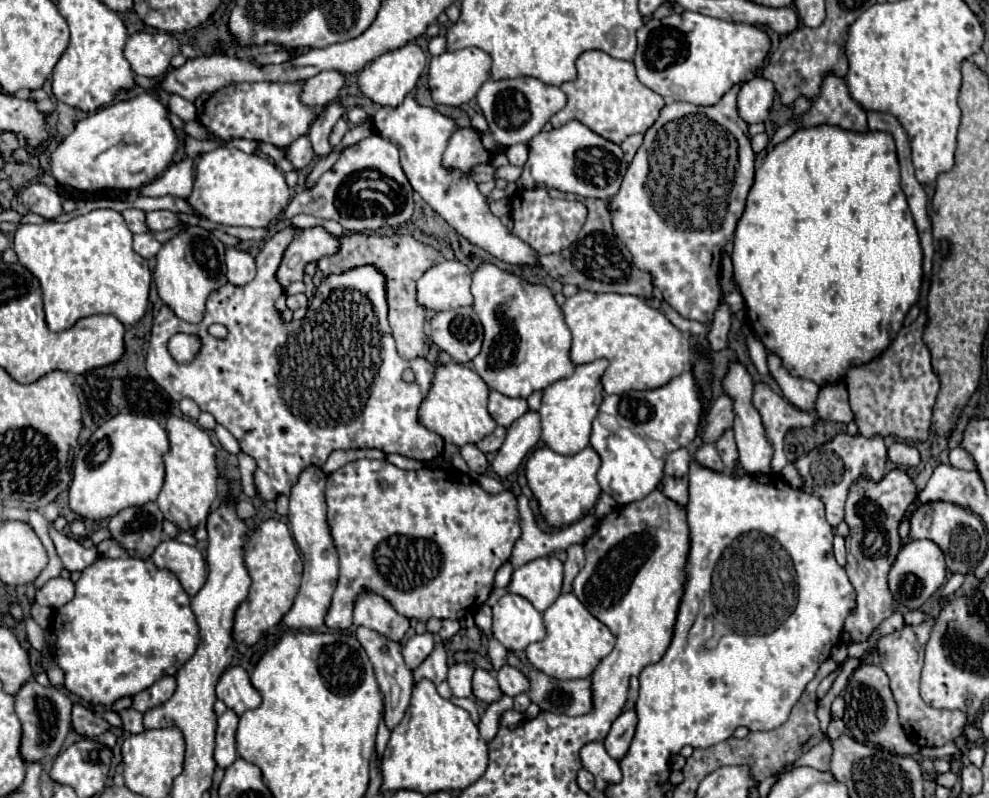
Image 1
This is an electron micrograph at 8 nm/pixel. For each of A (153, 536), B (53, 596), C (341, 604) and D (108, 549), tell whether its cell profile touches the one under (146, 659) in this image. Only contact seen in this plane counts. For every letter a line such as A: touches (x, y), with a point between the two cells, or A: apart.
A: touches (138, 556)
B: touches (68, 600)
C: apart
D: touches (111, 557)

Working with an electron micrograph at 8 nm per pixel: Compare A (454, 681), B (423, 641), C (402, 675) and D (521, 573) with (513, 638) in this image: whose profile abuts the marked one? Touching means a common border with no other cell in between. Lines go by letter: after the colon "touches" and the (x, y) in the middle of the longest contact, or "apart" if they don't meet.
A: apart
B: apart
C: apart
D: touches (524, 598)

